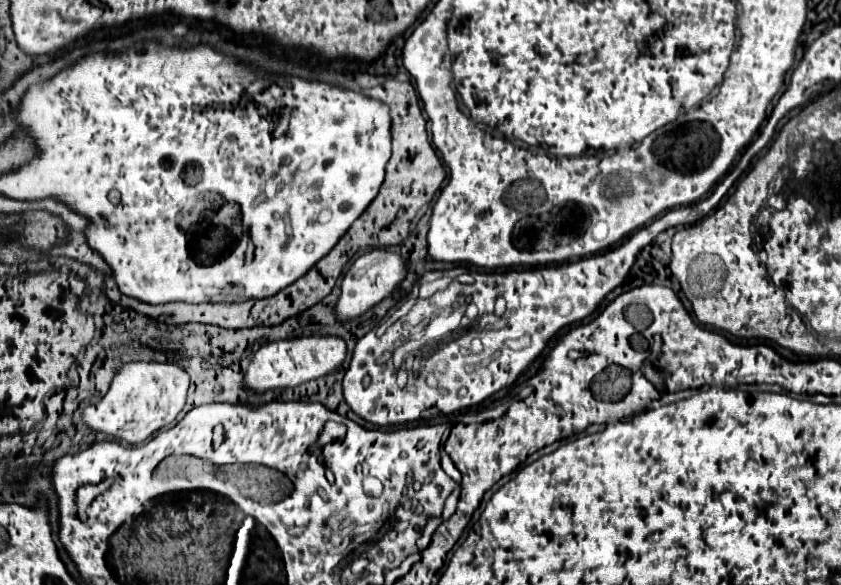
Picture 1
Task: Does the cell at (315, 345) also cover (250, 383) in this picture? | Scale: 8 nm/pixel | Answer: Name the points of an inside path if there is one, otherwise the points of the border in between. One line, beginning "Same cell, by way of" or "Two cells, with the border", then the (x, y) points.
Same cell, by way of (284, 345), (279, 356), (264, 360)

